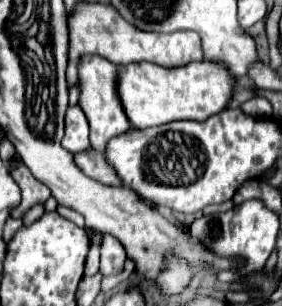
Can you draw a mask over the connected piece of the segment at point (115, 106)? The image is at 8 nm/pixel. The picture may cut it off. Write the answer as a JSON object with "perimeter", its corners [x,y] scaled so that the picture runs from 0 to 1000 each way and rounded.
{"perimeter":[[[309,180],[280,206],[280,271],[287,271],[280,337],[316,389],[323,480],[365,507],[372,507],[379,461],[394,461],[394,448],[415,448],[422,435],[443,435],[450,422],[465,422],[465,402],[450,395],[450,376],[443,376],[429,330],[422,330],[422,297],[415,297],[422,258],[415,252],[422,252],[415,212],[401,212],[394,199],[365,193],[351,180]]]}

